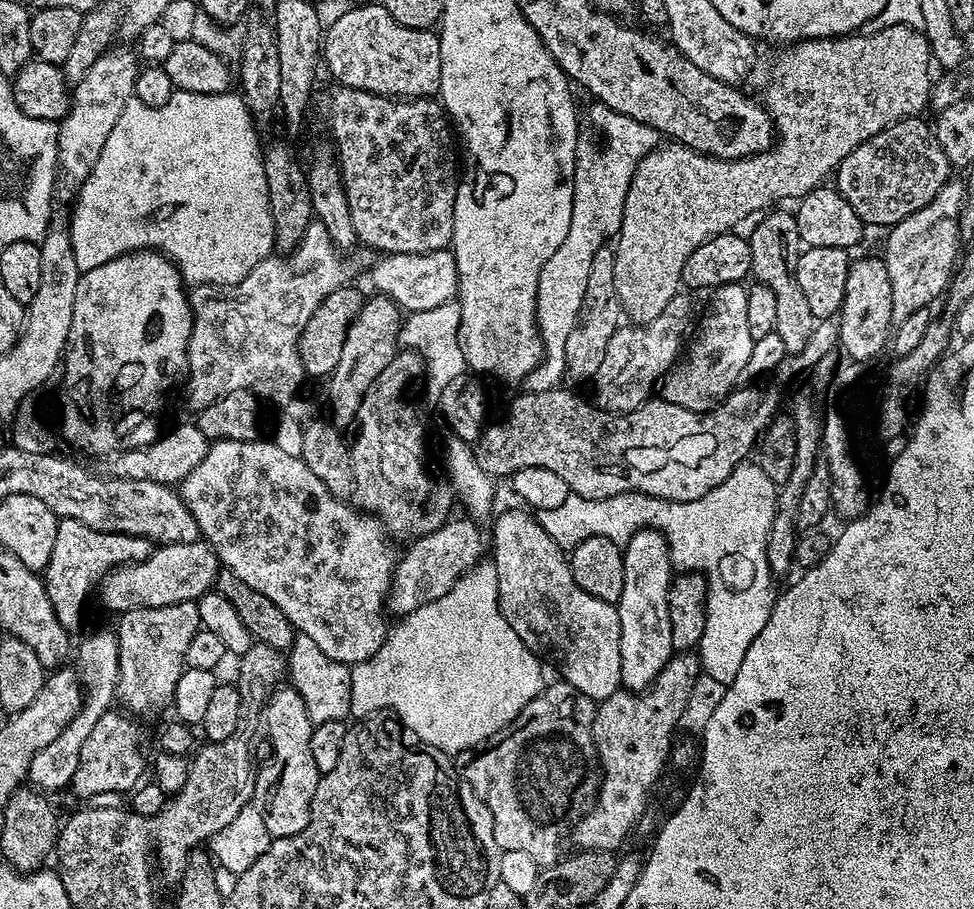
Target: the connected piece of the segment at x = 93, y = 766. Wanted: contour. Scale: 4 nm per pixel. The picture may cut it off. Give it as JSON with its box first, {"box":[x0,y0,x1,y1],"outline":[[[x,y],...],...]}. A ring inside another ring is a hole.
{"box":[71,710,146,796],"outline":[[[109,710],[98,718],[90,738],[82,746],[82,758],[78,758],[78,770],[74,770],[71,791],[80,796],[100,796],[103,792],[131,793],[141,783],[140,775],[146,772],[144,752],[140,749],[140,728],[131,715],[119,716],[116,710]]]}

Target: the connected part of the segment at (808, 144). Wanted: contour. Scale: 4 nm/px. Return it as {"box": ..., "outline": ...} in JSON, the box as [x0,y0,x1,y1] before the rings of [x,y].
{"box":[614,24,934,326],"outline":[[[895,24],[894,26],[868,30],[863,34],[833,36],[827,40],[797,42],[785,47],[777,54],[776,61],[772,64],[772,77],[768,80],[768,89],[765,90],[764,97],[762,97],[762,103],[772,116],[775,131],[778,133],[778,139],[768,151],[759,152],[756,156],[747,156],[741,160],[720,160],[716,156],[706,156],[703,152],[696,152],[693,148],[685,148],[683,144],[675,142],[664,142],[653,148],[650,154],[646,154],[646,158],[642,158],[642,162],[638,162],[634,178],[630,182],[626,194],[620,230],[614,240],[614,284],[617,286],[623,315],[628,320],[629,318],[632,319],[629,321],[640,326],[659,321],[662,310],[666,310],[668,303],[681,291],[682,266],[686,266],[686,260],[690,258],[690,254],[694,254],[694,250],[698,250],[698,246],[702,246],[702,242],[706,242],[711,236],[717,236],[720,232],[735,229],[737,227],[736,223],[739,220],[746,219],[747,216],[753,215],[752,217],[755,217],[757,214],[763,213],[765,209],[772,206],[767,206],[767,204],[772,204],[775,200],[799,201],[801,196],[805,196],[806,193],[813,192],[815,188],[821,187],[827,181],[824,179],[827,176],[829,179],[839,168],[841,162],[846,158],[846,154],[854,151],[859,144],[874,138],[874,134],[886,130],[894,122],[907,120],[909,116],[920,116],[923,113],[923,108],[927,109],[930,104],[934,83],[932,68],[934,69],[934,57],[932,49],[928,46],[928,39],[919,27],[910,24]]]}

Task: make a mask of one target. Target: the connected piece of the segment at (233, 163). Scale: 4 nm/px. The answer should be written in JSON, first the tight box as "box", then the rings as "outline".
{"box":[70,91,276,286],"outline":[[[173,91],[172,96],[162,106],[151,108],[143,102],[133,99],[126,102],[126,110],[122,110],[122,118],[114,122],[114,130],[110,130],[110,138],[106,138],[108,152],[102,152],[104,160],[98,158],[100,172],[92,172],[88,180],[78,190],[75,197],[76,209],[70,219],[72,234],[72,249],[74,258],[78,258],[81,272],[94,270],[94,266],[102,266],[114,258],[127,252],[141,250],[155,250],[168,257],[177,265],[184,283],[188,286],[206,284],[209,286],[227,286],[242,282],[258,262],[268,259],[276,248],[276,227],[274,218],[270,214],[270,202],[266,190],[266,174],[264,173],[264,158],[262,155],[262,140],[256,137],[252,113],[244,104],[244,97],[240,94],[232,96],[231,91],[219,92],[216,96],[210,94],[190,94],[189,92]]]}

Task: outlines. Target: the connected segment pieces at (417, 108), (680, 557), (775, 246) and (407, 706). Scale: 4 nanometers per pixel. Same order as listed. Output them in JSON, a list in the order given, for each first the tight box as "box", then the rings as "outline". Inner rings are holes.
[{"box":[328,88,459,253],"outline":[[[357,88],[335,89],[337,92],[328,100],[328,124],[332,127],[332,140],[334,151],[338,157],[340,173],[344,182],[345,191],[349,202],[350,214],[354,230],[358,234],[359,241],[364,245],[378,249],[378,252],[387,253],[428,253],[434,250],[448,248],[453,238],[454,202],[459,196],[459,182],[456,174],[456,148],[452,145],[454,132],[450,127],[450,117],[444,111],[444,105],[436,98],[393,98],[391,96],[379,96],[366,90]]]},{"box":[538,462,778,686],"outline":[[[755,462],[751,468],[744,468],[744,472],[752,476],[752,492],[764,492],[764,496],[756,496],[756,500],[752,500],[752,492],[740,492],[740,488],[732,492],[732,488],[728,488],[728,484],[722,480],[720,482],[724,488],[713,483],[707,490],[700,492],[700,497],[688,502],[664,501],[662,498],[634,491],[600,500],[569,494],[566,502],[558,502],[554,510],[541,513],[538,518],[546,534],[563,550],[576,548],[586,542],[586,538],[595,536],[610,538],[610,542],[623,546],[628,543],[630,536],[642,528],[653,528],[655,532],[661,532],[668,543],[673,569],[680,572],[700,572],[708,579],[706,630],[700,639],[698,655],[703,675],[715,678],[725,686],[730,686],[734,678],[738,678],[738,670],[742,670],[742,658],[746,658],[750,642],[754,642],[754,638],[762,634],[762,626],[766,626],[766,618],[770,618],[770,610],[775,606],[778,595],[778,588],[772,585],[774,575],[767,562],[766,552],[767,534],[775,516],[778,484]]]},{"box":[748,211,818,354],"outline":[[[791,211],[771,212],[761,215],[755,221],[757,222],[756,229],[748,236],[752,263],[751,279],[755,283],[770,286],[774,298],[778,298],[778,322],[775,332],[785,342],[786,352],[795,354],[801,352],[810,342],[810,336],[814,334],[818,321],[814,314],[810,314],[810,306],[806,302],[806,297],[802,295],[802,289],[798,286],[796,270],[790,256],[788,260],[788,251],[791,248],[801,247],[796,217]]]},{"box":[351,562,546,754],"outline":[[[477,562],[442,598],[409,612],[368,660],[351,665],[351,715],[363,718],[391,710],[415,739],[449,754],[467,753],[491,741],[546,687],[538,656],[530,651],[499,609],[498,574],[492,562]]]}]

